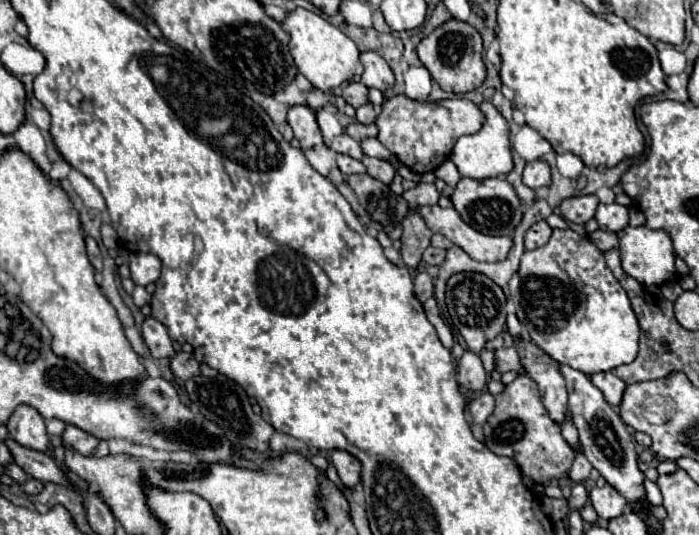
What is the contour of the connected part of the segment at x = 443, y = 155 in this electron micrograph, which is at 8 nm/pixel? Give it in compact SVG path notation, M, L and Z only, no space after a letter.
M397 95L383 103L381 113L377 117L377 127L377 139L389 151L393 151L403 165L423 175L427 171L433 171L449 157L455 141L461 135L477 133L483 127L483 113L473 101L463 97L443 99L437 103L417 103L405 95Z

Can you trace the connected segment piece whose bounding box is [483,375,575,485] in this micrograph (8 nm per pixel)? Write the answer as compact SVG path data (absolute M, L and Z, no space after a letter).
M519 375L511 385L505 387L501 395L495 397L497 405L491 417L485 421L485 445L495 455L505 455L517 461L521 471L531 477L535 483L547 485L551 479L567 477L569 467L573 465L575 451L563 439L559 423L551 421L547 409L541 403L539 387L525 375Z

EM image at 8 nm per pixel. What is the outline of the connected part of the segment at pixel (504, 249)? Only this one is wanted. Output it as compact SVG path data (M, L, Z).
M427 205L421 207L419 213L423 215L425 223L431 227L433 233L441 233L447 239L451 239L475 261L487 261L487 263L503 261L513 247L513 239L509 235L507 237L483 235L473 227L469 227L459 217L459 213L455 213L453 207L443 209L439 205Z

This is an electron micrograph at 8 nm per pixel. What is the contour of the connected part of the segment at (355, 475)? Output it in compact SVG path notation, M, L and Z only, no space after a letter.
M335 449L333 455L333 465L337 467L337 473L339 473L339 479L343 485L347 487L355 487L361 479L361 463L357 457L353 457L351 453L343 451L343 449Z

